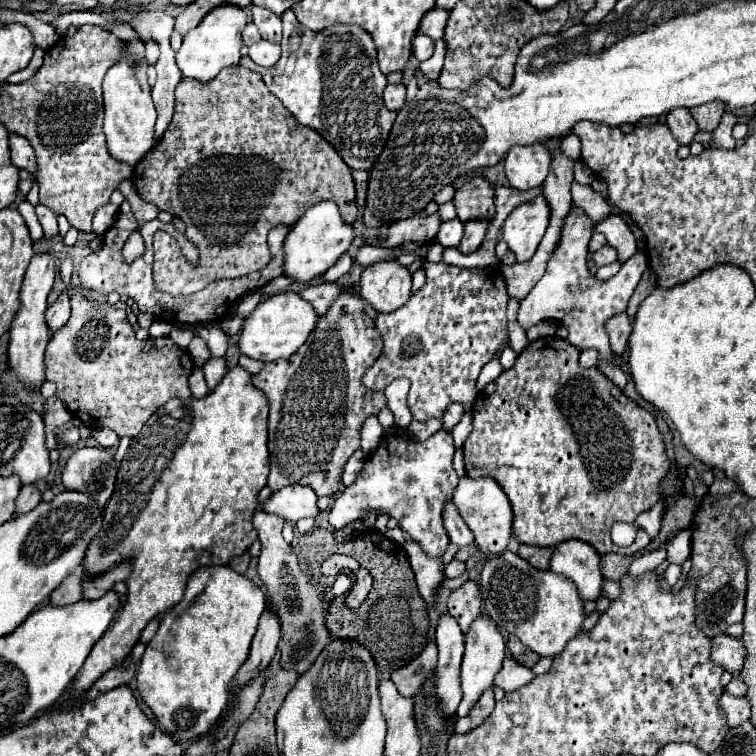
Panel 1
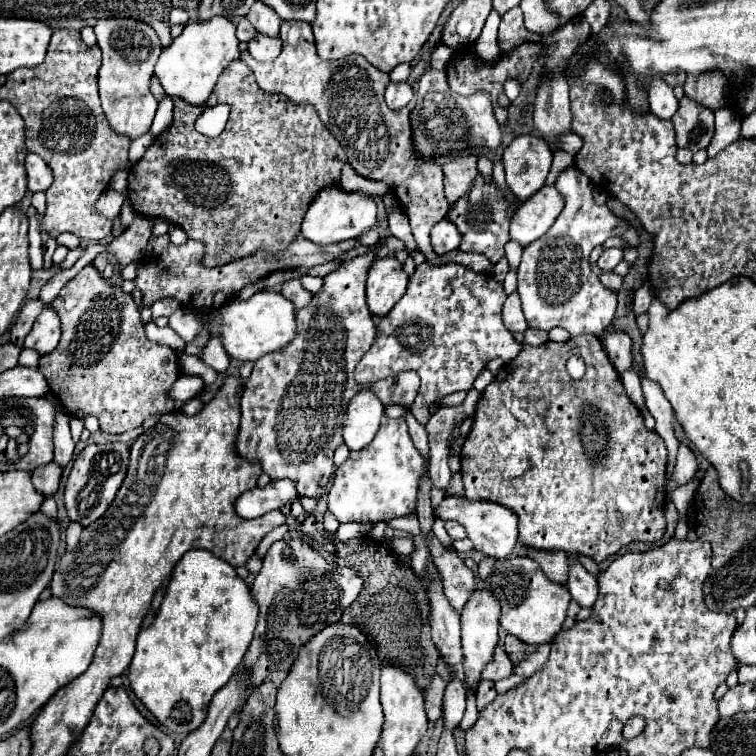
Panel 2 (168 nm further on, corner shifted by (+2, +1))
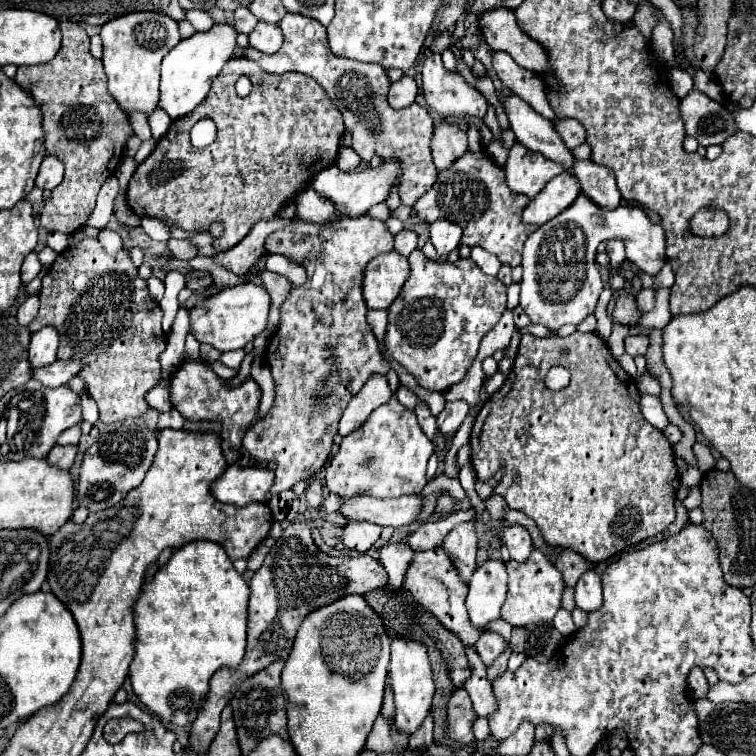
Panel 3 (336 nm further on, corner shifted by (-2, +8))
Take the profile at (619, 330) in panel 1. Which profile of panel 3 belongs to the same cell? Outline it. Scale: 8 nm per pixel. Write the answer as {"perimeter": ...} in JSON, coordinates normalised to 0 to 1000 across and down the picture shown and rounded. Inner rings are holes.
{"perimeter":[[[831,443],[828,446],[828,467],[831,470],[852,470],[857,462],[857,448],[852,443]]]}

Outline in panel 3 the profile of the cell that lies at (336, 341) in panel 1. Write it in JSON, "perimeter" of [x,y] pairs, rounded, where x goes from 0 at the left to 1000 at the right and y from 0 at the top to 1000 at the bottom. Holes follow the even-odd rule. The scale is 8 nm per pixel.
{"perimeter":[[[487,284],[460,292],[455,287],[447,290],[442,298],[421,300],[410,295],[399,295],[397,290],[389,290],[389,298],[376,306],[360,308],[360,313],[352,319],[352,329],[357,335],[373,335],[381,343],[397,348],[405,353],[407,372],[399,380],[389,380],[384,393],[370,406],[370,430],[365,440],[357,446],[352,475],[362,499],[362,533],[352,552],[341,554],[323,575],[320,591],[341,610],[362,610],[365,618],[365,636],[362,647],[357,647],[357,657],[386,647],[394,636],[407,636],[413,628],[418,628],[437,597],[439,597],[439,581],[447,573],[447,557],[466,528],[468,520],[484,507],[484,499],[489,493],[505,493],[511,496],[516,491],[513,478],[503,470],[500,451],[495,446],[495,438],[489,435],[484,425],[487,406],[481,401],[479,390],[479,369],[484,351],[511,335],[519,332],[521,313],[511,303],[505,292],[489,290]]]}

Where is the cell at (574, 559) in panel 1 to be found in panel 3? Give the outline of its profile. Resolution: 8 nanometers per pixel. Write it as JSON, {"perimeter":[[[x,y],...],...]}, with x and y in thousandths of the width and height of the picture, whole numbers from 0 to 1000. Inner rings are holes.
{"perimeter":[[[778,753],[762,774],[762,800],[775,811],[796,803],[796,766],[788,753]]]}

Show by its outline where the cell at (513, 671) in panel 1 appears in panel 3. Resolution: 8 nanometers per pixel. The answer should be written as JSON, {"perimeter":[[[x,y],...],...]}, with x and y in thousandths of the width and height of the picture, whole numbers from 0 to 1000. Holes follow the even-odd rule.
{"perimeter":[[[643,835],[635,840],[635,845],[630,848],[630,858],[632,858],[632,866],[638,869],[638,874],[643,877],[643,882],[648,882],[667,861],[669,861],[669,848],[653,837],[653,835]]]}

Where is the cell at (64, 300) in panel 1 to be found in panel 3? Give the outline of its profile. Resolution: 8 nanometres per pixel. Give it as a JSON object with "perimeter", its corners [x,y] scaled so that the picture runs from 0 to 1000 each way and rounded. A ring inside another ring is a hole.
{"perimeter":[[[69,430],[56,433],[53,438],[42,440],[37,470],[40,470],[40,485],[48,488],[50,483],[63,483],[74,475],[77,462],[77,438]]]}

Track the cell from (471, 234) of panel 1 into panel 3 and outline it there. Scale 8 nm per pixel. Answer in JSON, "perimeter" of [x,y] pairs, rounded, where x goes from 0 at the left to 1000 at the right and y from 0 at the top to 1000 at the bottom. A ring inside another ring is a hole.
{"perimeter":[[[619,200],[595,224],[579,229],[574,250],[548,271],[548,295],[574,295],[579,290],[601,292],[611,300],[611,324],[635,324],[646,335],[656,337],[664,348],[683,353],[690,345],[690,327],[698,311],[709,303],[706,298],[693,298],[688,284],[698,271],[698,261],[690,261],[669,245],[667,224],[656,218],[643,202]]]}

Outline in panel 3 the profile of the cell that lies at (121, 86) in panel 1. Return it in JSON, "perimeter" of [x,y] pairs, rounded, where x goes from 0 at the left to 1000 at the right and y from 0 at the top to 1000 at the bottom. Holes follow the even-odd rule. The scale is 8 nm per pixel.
{"perimeter":[[[172,17],[138,30],[132,49],[138,60],[135,83],[143,102],[143,123],[164,149],[185,147],[198,152],[212,131],[212,81],[241,52],[235,30],[217,17]]]}

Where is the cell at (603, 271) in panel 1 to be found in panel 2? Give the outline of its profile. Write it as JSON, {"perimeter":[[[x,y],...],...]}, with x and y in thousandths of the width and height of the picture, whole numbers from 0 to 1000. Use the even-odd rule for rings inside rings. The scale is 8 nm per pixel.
{"perimeter":[[[799,360],[799,362],[794,365],[794,373],[796,373],[802,381],[807,381],[810,386],[820,386],[820,384],[823,384],[823,368],[820,368],[817,362],[812,362],[812,360]]]}

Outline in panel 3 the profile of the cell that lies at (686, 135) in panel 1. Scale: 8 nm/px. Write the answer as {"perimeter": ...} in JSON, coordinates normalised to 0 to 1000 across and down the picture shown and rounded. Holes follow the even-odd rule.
{"perimeter":[[[921,118],[899,131],[899,155],[905,160],[907,179],[918,181],[931,194],[952,192],[966,176],[974,176],[971,157],[963,144]]]}

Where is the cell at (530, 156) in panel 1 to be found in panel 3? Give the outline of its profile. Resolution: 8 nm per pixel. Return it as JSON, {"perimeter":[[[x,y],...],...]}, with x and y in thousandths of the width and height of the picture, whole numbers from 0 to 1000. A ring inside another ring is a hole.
{"perimeter":[[[683,187],[675,194],[675,205],[667,218],[667,226],[669,226],[672,247],[680,255],[690,255],[704,263],[720,250],[720,245],[730,234],[743,229],[743,221],[722,210],[717,202],[706,202]]]}

